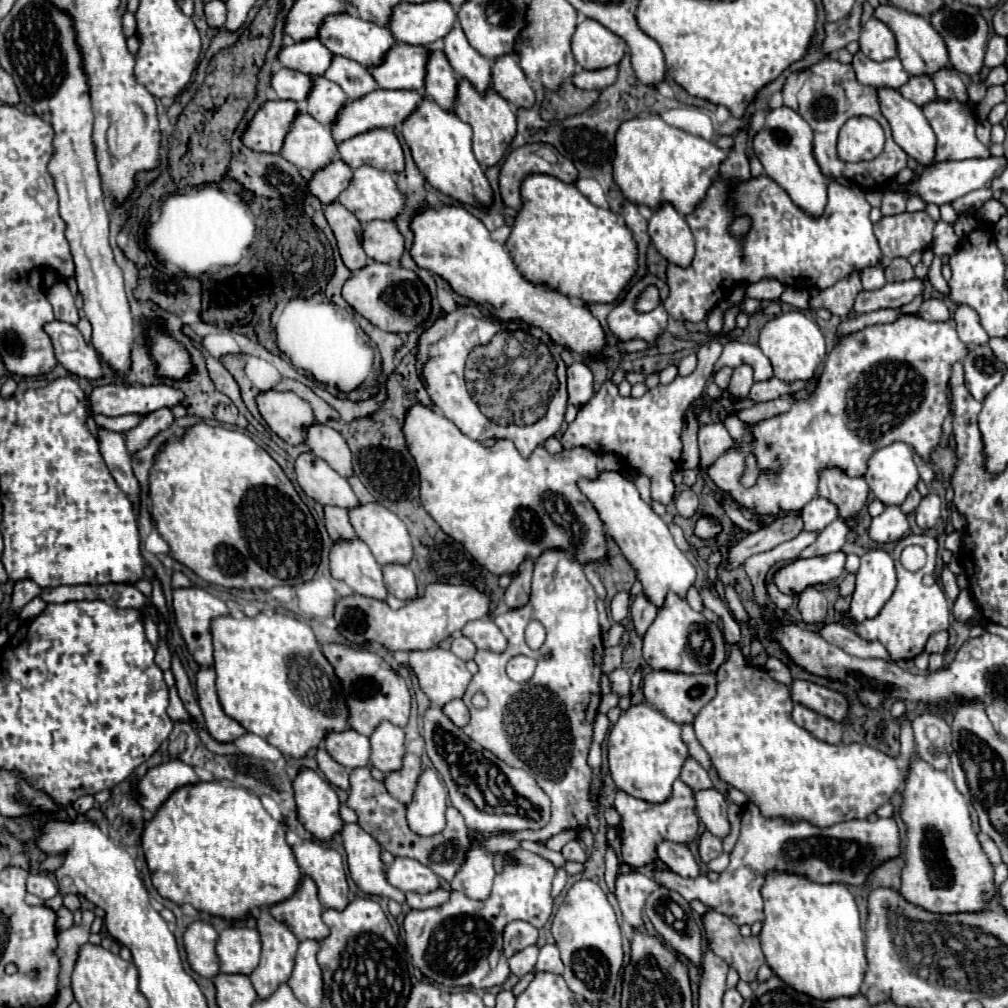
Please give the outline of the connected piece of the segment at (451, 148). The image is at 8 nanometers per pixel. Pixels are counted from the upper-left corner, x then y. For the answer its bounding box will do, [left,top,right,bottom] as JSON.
[402,100,494,212]

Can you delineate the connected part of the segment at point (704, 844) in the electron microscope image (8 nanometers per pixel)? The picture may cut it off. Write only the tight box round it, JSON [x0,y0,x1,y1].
[698,830,722,862]

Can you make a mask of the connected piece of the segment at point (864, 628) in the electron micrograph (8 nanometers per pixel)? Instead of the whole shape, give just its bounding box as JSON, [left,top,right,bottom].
[846,534,950,662]

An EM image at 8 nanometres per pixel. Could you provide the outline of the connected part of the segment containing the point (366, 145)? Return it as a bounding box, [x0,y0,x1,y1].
[338,128,404,174]

